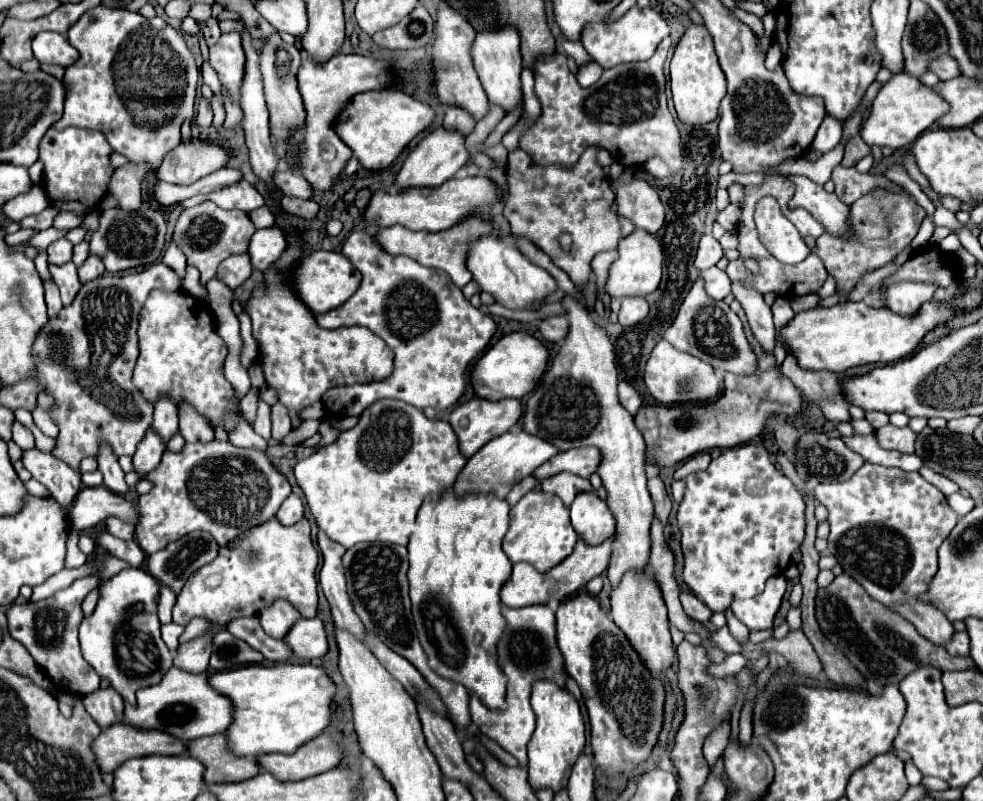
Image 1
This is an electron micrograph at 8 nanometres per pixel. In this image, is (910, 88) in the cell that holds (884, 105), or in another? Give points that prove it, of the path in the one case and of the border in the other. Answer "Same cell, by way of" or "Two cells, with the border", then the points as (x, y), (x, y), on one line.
Same cell, by way of (892, 92)

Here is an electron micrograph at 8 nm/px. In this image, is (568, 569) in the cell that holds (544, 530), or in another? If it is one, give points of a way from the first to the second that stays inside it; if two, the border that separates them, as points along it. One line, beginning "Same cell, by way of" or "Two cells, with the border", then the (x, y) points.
Two cells, with the border (514, 565), (519, 562), (526, 562), (534, 566), (539, 572), (548, 572), (557, 564), (560, 564), (567, 556), (571, 555), (578, 539)

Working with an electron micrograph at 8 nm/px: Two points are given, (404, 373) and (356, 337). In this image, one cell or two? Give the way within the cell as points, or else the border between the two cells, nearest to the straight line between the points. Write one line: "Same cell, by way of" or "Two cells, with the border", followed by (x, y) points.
Two cells, with the border (330, 329), (351, 326), (365, 327), (387, 343), (387, 346), (389, 346), (394, 354), (394, 372), (387, 379), (371, 383)

